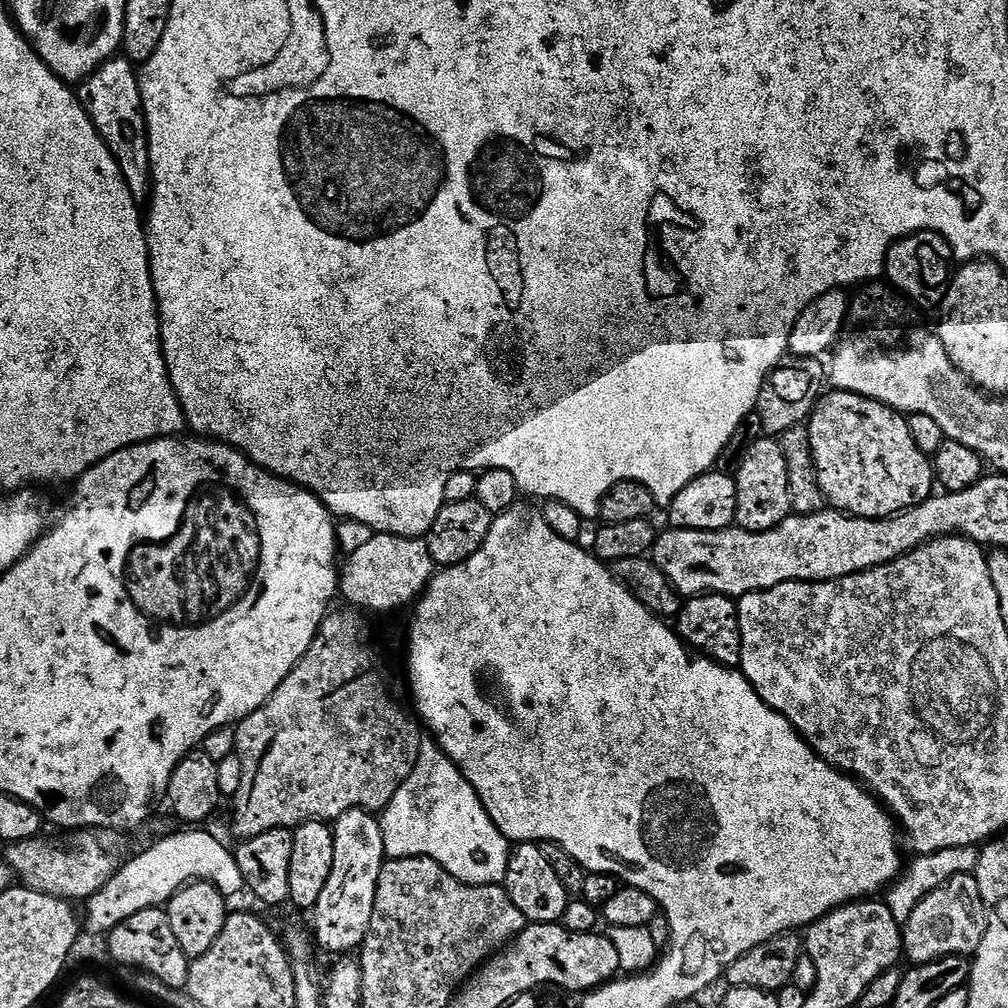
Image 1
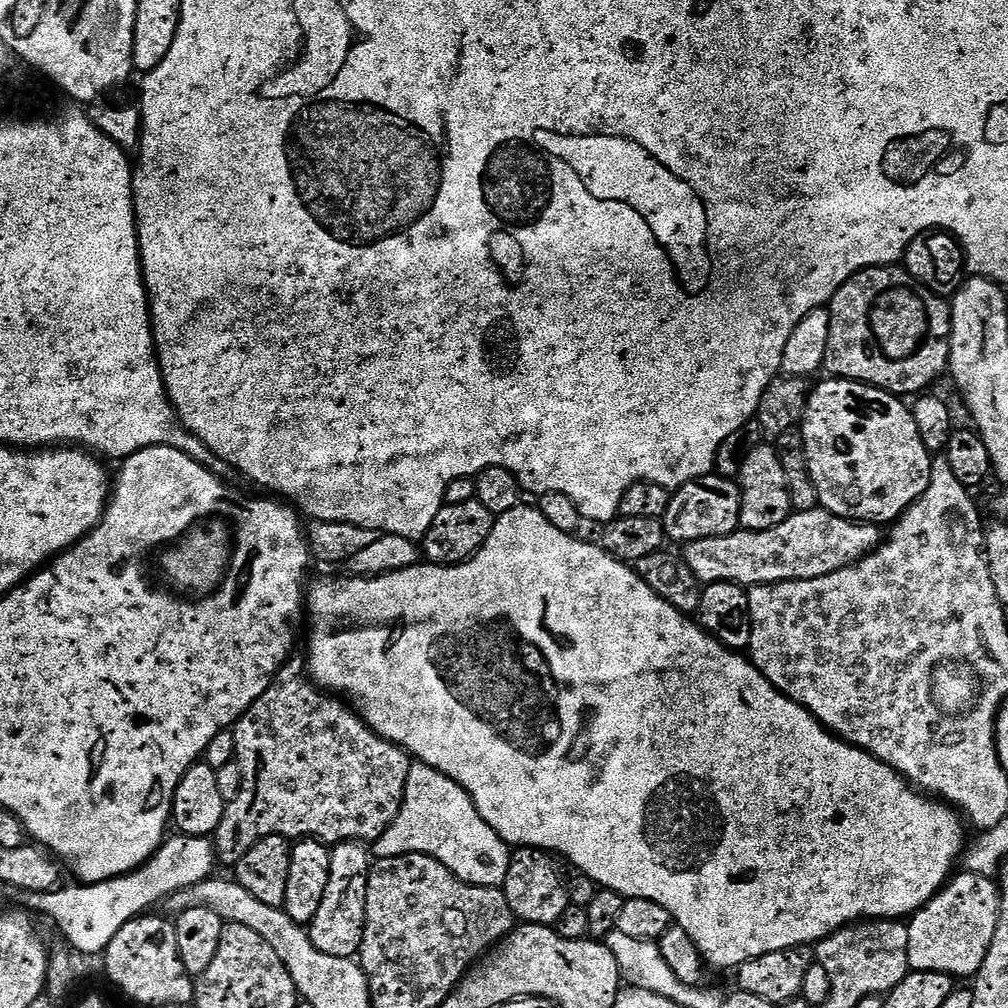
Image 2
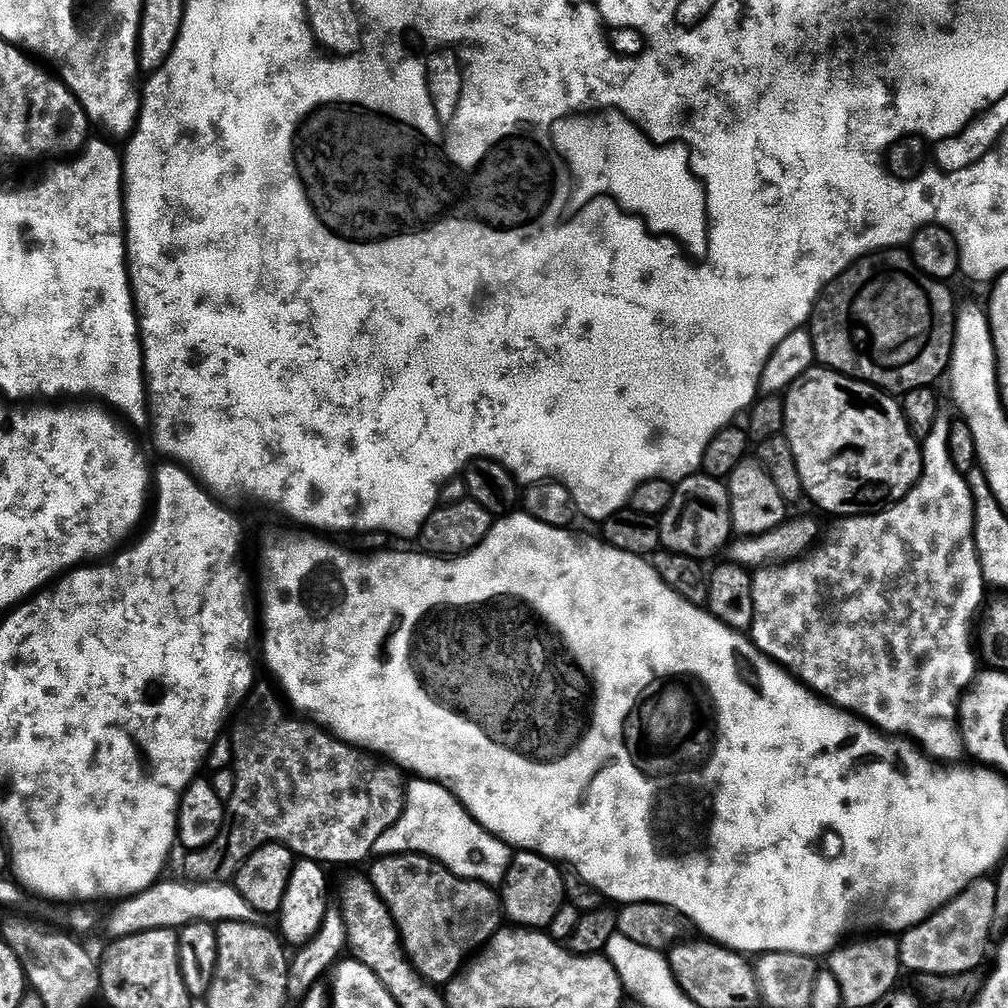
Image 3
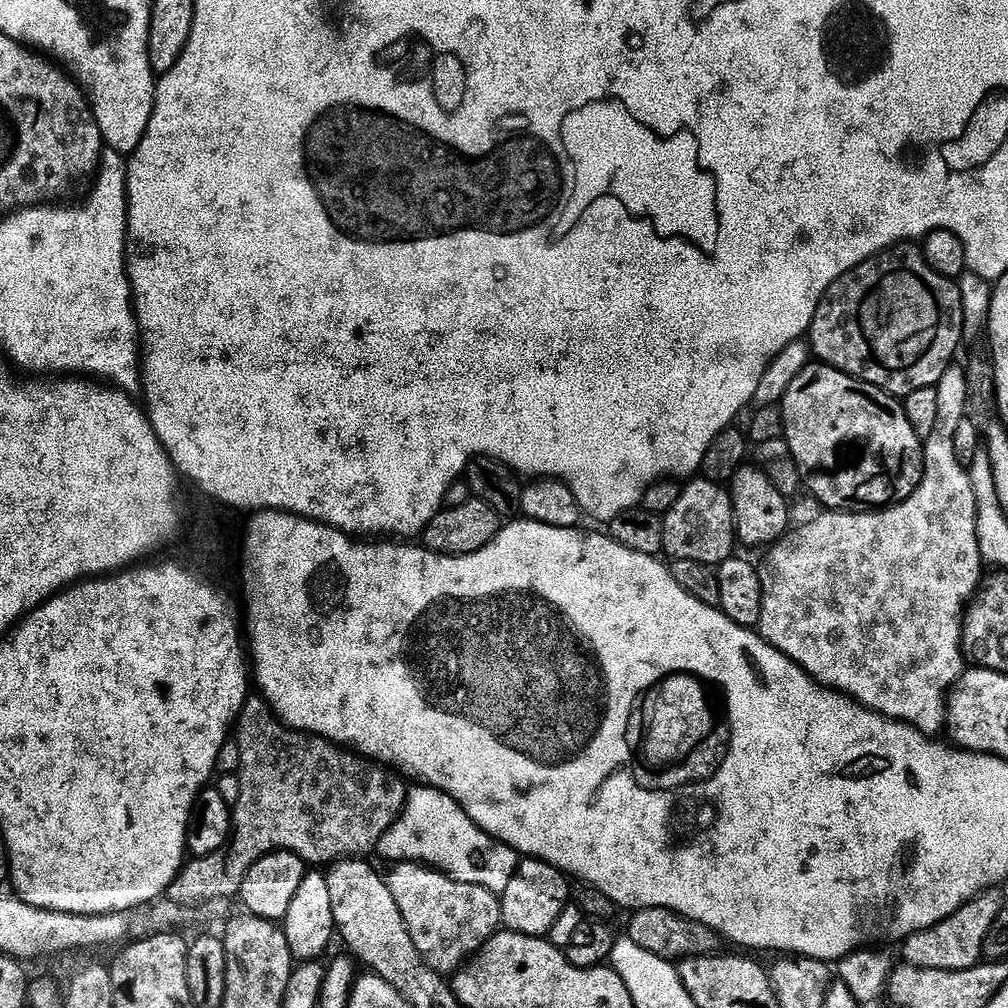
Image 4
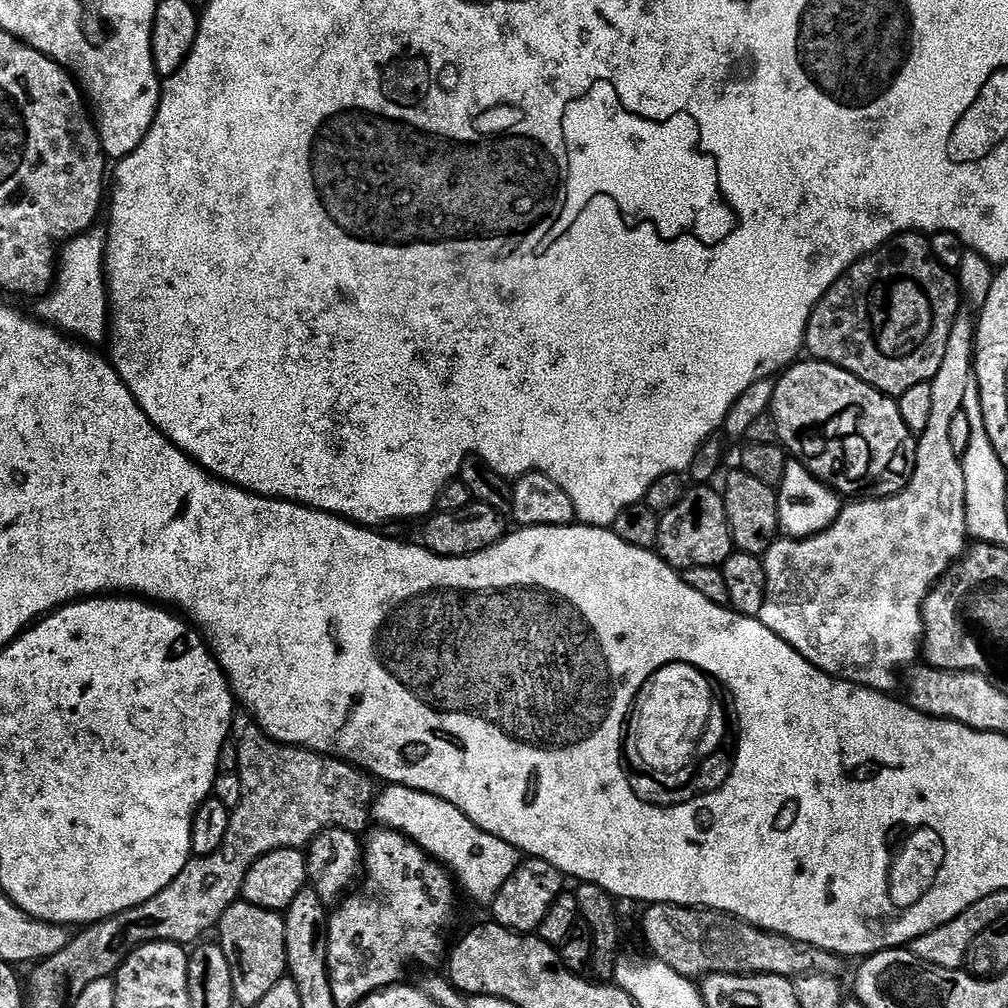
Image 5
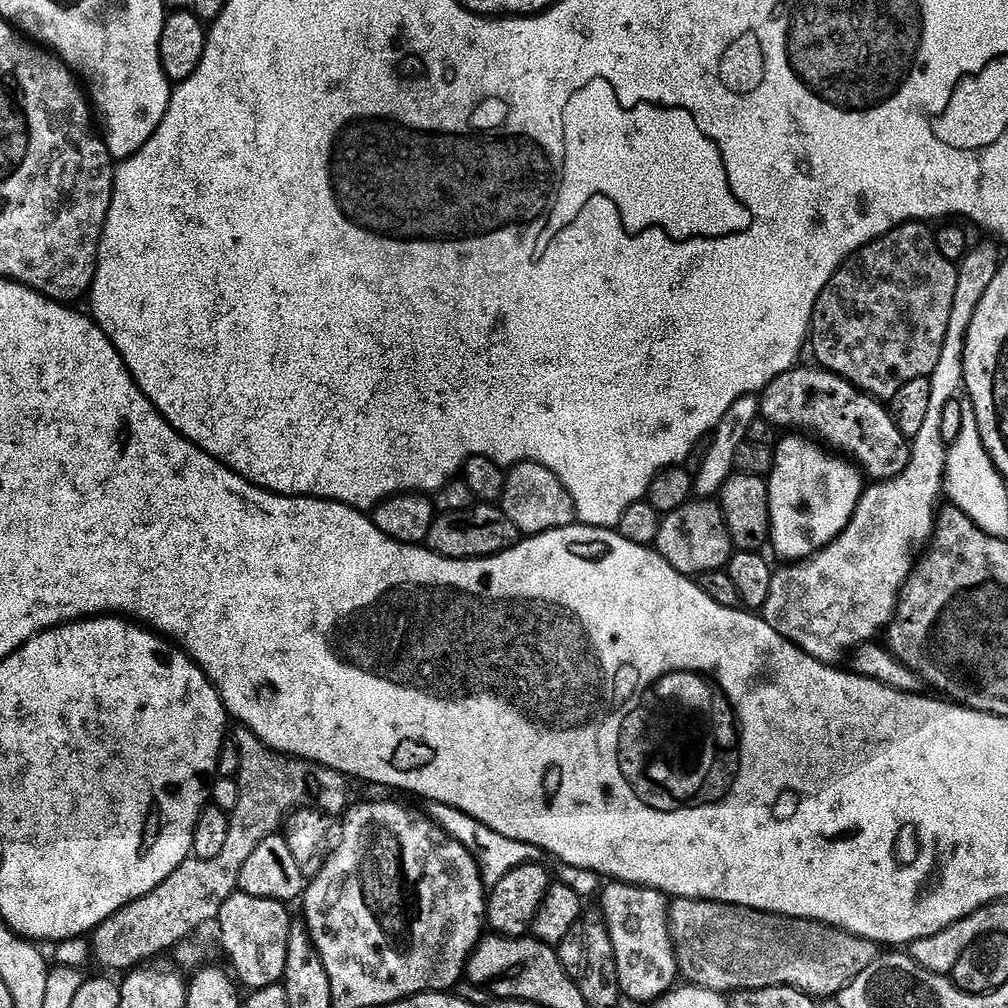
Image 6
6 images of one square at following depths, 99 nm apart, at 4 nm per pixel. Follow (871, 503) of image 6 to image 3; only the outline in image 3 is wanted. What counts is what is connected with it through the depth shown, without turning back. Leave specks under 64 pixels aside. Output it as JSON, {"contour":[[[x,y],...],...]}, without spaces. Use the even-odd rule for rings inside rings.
{"contour":[[[941,418],[936,421],[934,430],[930,435],[923,437],[922,451],[924,454],[924,474],[921,476],[919,483],[916,484],[914,490],[910,492],[907,498],[900,500],[897,504],[890,508],[885,508],[882,512],[877,512],[874,516],[854,516],[843,521],[844,524],[840,528],[840,537],[829,546],[825,552],[817,551],[815,554],[809,555],[806,559],[801,558],[795,562],[789,562],[781,566],[769,566],[759,569],[753,575],[752,585],[754,586],[754,622],[750,629],[750,639],[761,652],[765,652],[771,660],[775,660],[782,668],[788,669],[801,684],[804,684],[817,696],[825,699],[830,704],[836,705],[837,708],[843,708],[845,712],[852,713],[853,716],[860,717],[861,720],[868,721],[873,728],[880,729],[885,734],[891,734],[897,738],[907,738],[913,744],[919,746],[928,756],[937,762],[960,762],[963,756],[966,756],[966,745],[964,743],[964,734],[962,731],[962,701],[965,699],[966,693],[973,687],[974,681],[977,679],[976,672],[976,648],[972,645],[972,623],[976,620],[976,615],[980,612],[980,607],[984,604],[984,588],[986,589],[986,581],[984,579],[984,571],[980,565],[980,552],[976,548],[976,503],[972,497],[972,490],[968,487],[965,473],[958,471],[951,456],[951,446],[949,440],[951,438],[952,429],[947,419]]]}

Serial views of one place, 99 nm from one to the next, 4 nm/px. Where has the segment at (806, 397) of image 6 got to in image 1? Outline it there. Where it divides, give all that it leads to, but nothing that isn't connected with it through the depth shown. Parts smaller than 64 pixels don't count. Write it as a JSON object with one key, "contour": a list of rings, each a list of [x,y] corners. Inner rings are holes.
{"contour":[[[832,390],[821,396],[820,401],[816,404],[816,409],[812,411],[812,415],[807,421],[806,427],[810,434],[810,446],[814,450],[814,462],[818,466],[818,482],[824,491],[825,501],[827,501],[835,511],[843,512],[849,516],[860,516],[863,520],[887,520],[890,516],[897,516],[900,512],[907,512],[909,508],[918,507],[920,504],[924,503],[929,496],[933,495],[933,461],[925,456],[922,450],[918,450],[918,446],[914,442],[914,434],[910,434],[910,426],[908,425],[907,419],[905,419],[901,413],[895,412],[890,406],[886,406],[882,402],[874,402],[862,394]]]}

